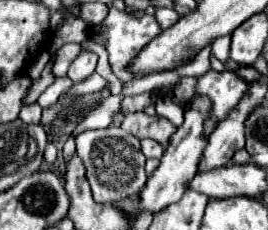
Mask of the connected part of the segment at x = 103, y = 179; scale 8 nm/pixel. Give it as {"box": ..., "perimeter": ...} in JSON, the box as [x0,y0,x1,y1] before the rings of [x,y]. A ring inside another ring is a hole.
{"box":[77,125,145,203],"perimeter":[[[117,125],[105,129],[91,129],[77,135],[77,155],[85,165],[87,179],[91,183],[93,197],[97,203],[119,203],[123,197],[135,195],[143,189],[145,175],[145,155],[141,153],[141,143],[129,131]]]}

